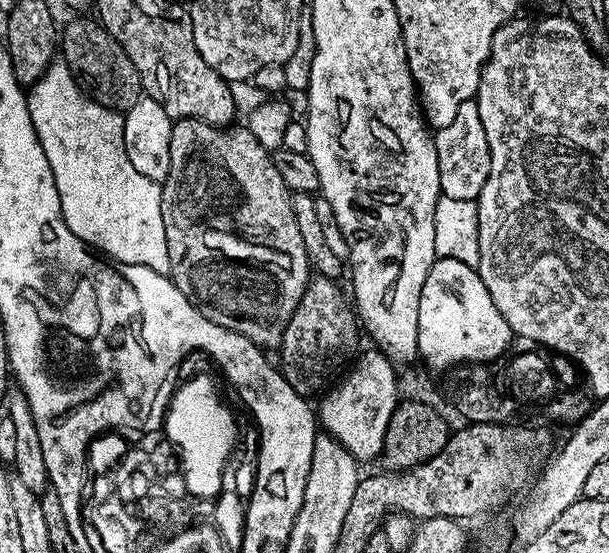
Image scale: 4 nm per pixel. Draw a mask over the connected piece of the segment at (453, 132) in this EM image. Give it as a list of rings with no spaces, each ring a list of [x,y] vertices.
[[[475,100],[464,101],[458,107],[458,115],[447,127],[435,130],[436,154],[438,155],[438,175],[440,176],[441,194],[450,199],[466,199],[475,201],[486,183],[486,175],[490,175],[490,143],[486,143],[486,127],[482,127],[482,119],[478,115]]]

